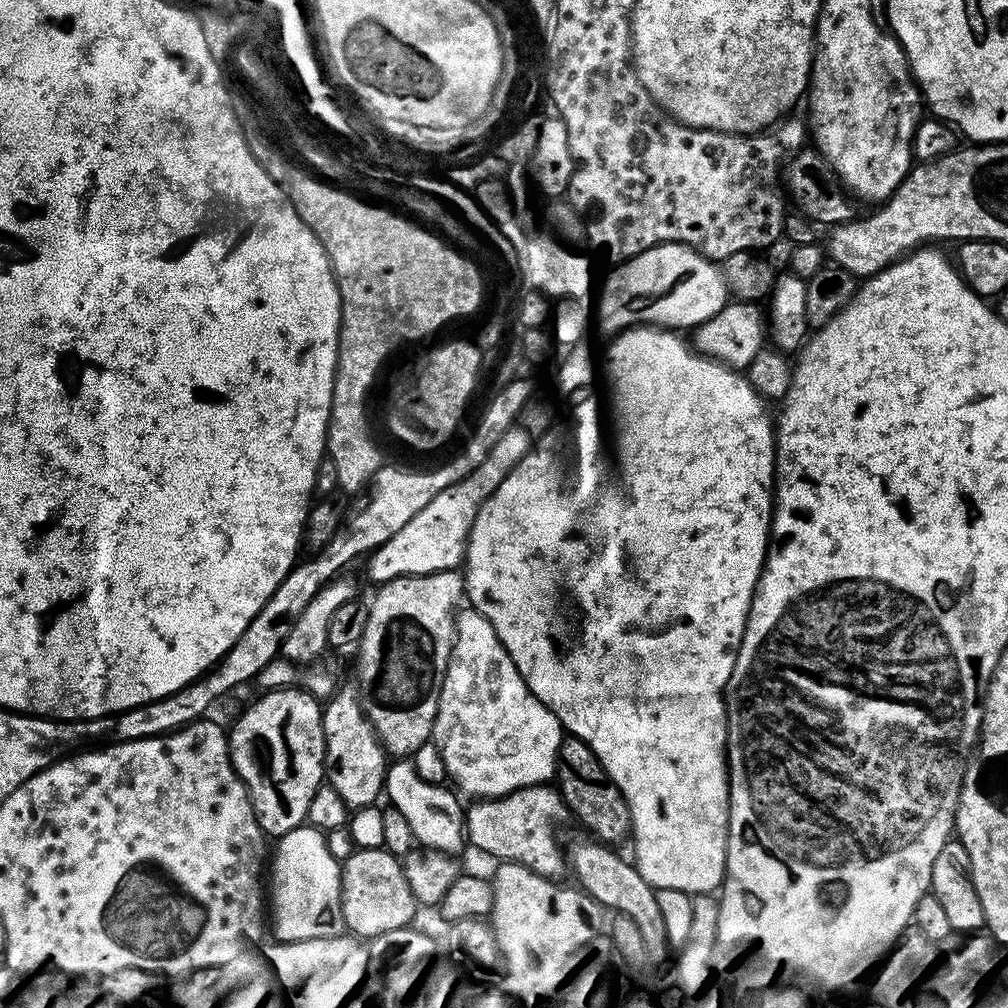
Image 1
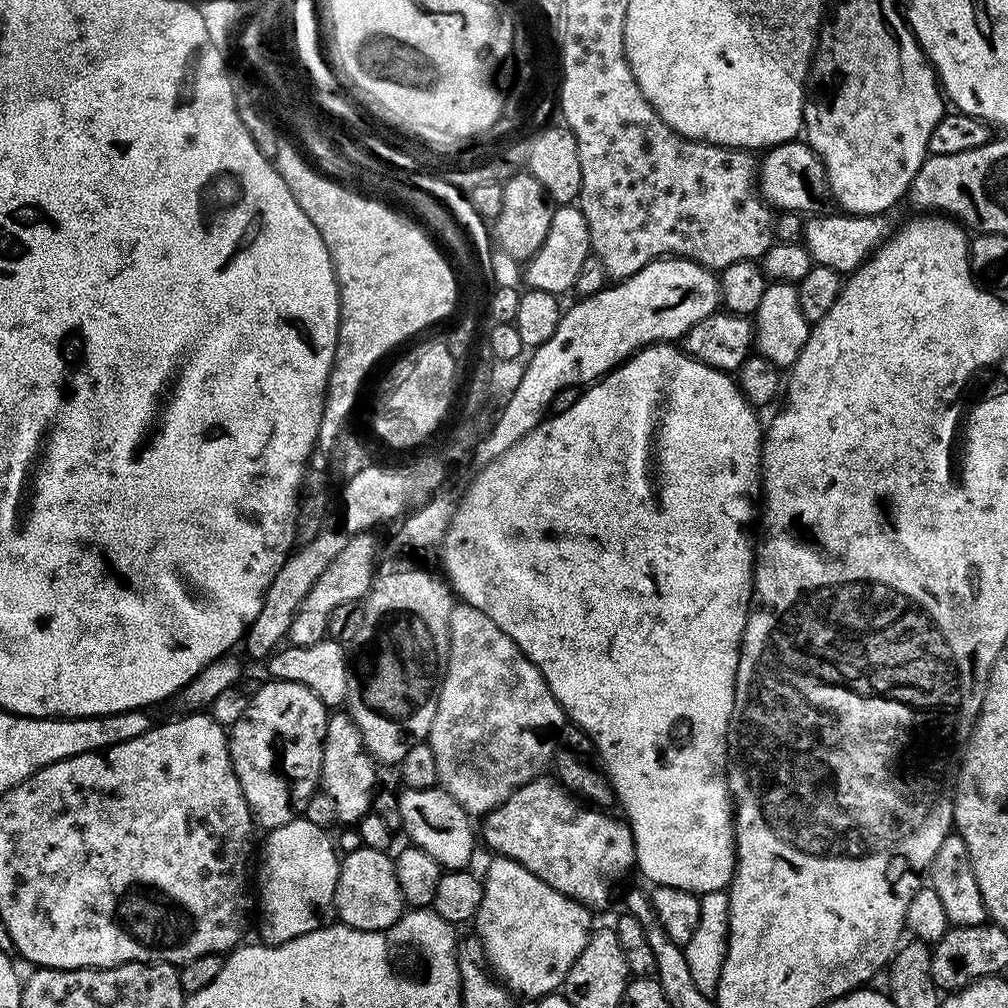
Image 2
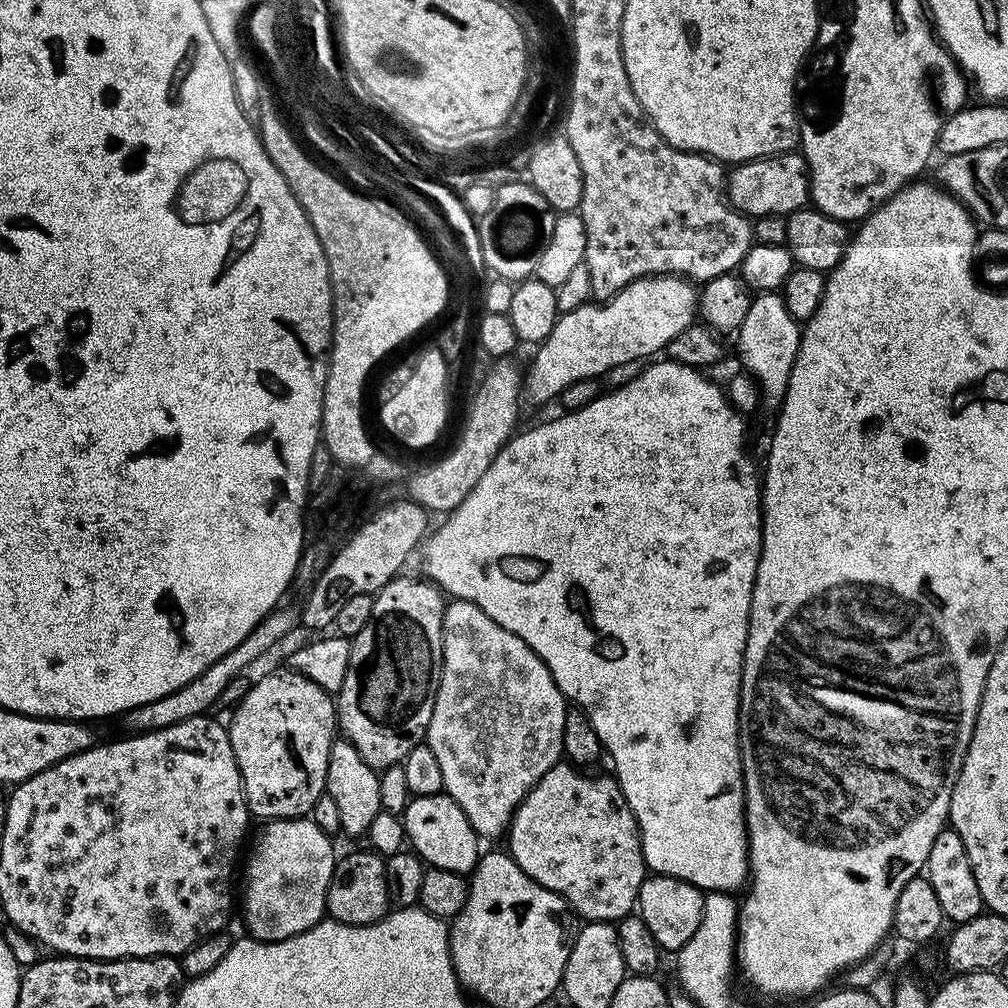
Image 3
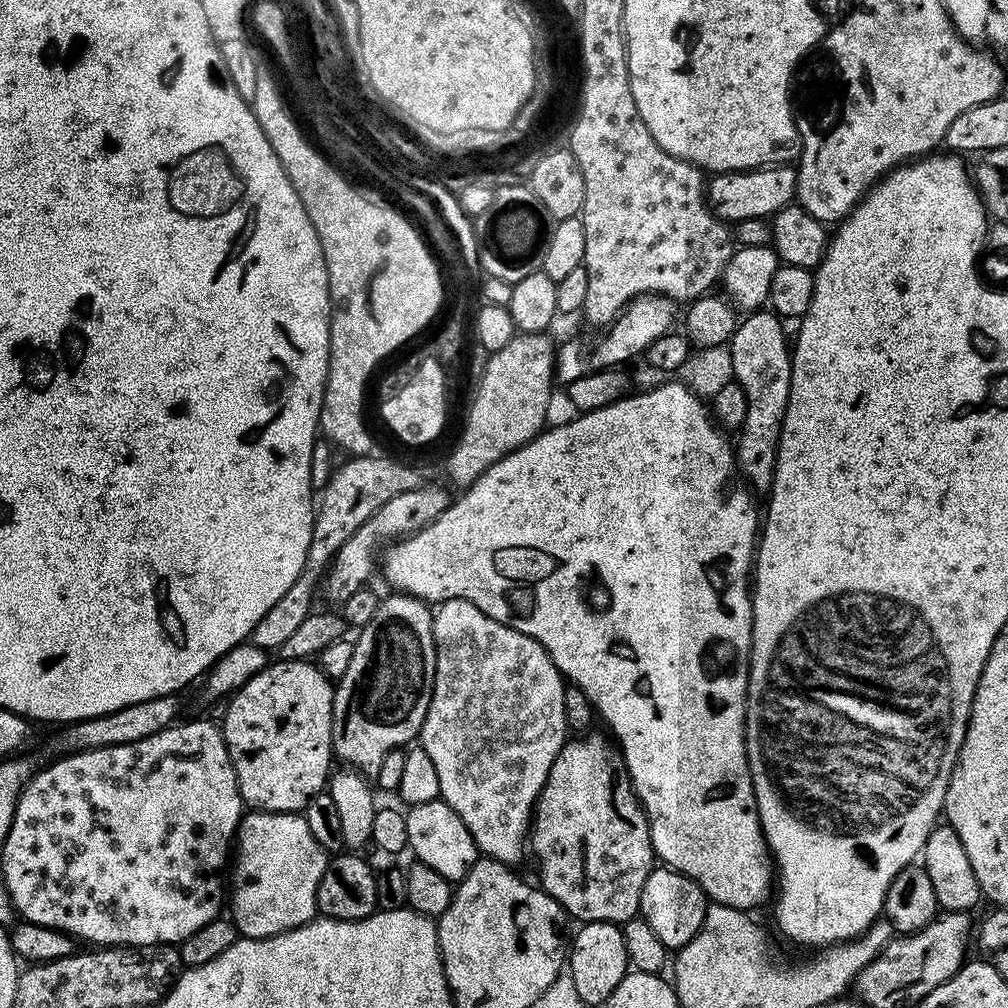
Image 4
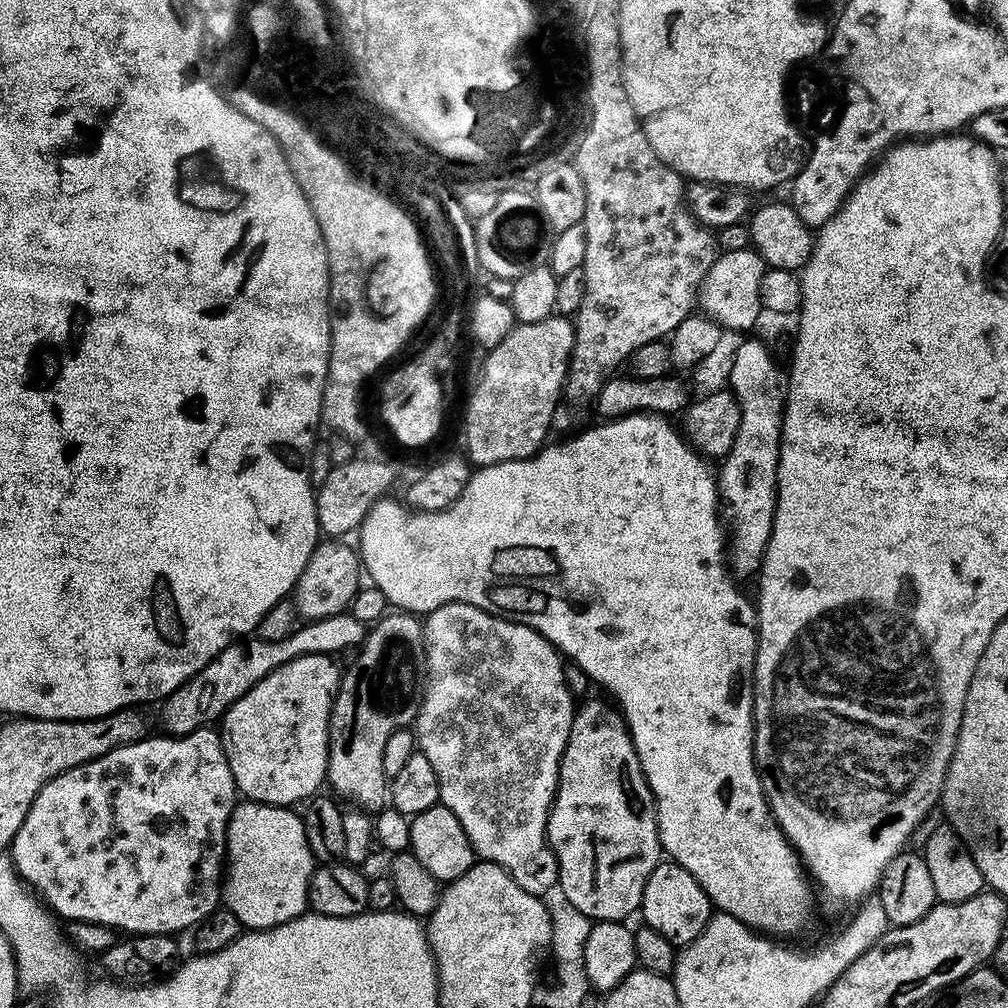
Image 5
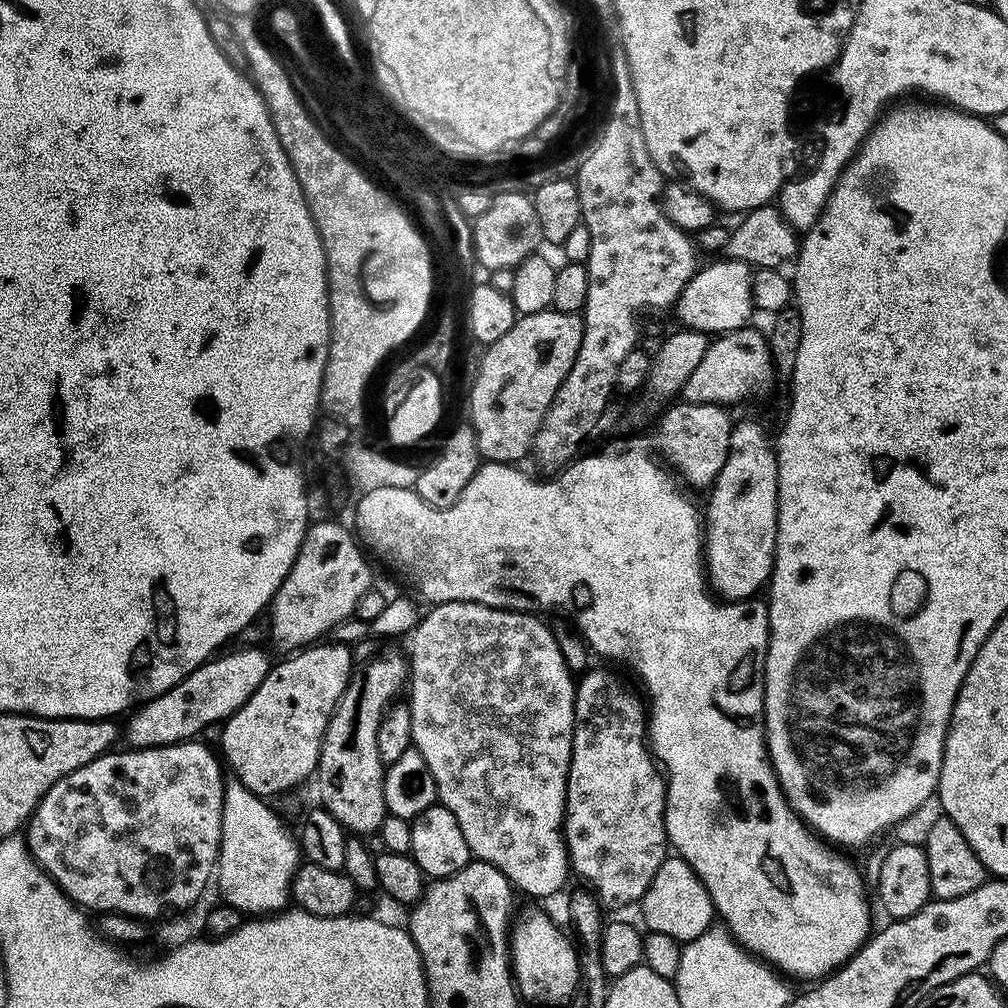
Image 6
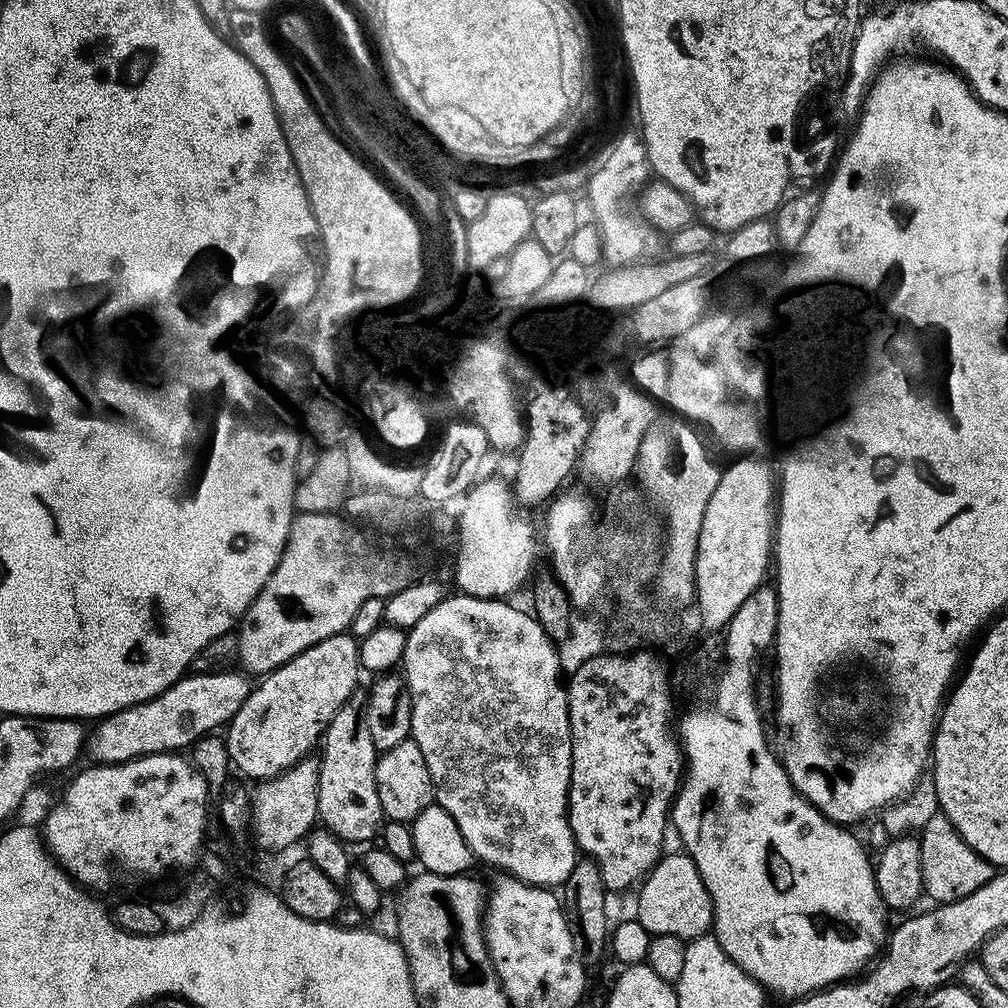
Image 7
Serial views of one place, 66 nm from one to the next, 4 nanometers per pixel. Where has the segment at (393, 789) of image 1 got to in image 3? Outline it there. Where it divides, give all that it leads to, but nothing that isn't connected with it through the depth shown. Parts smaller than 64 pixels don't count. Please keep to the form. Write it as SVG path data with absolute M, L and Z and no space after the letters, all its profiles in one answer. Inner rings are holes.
M412 796L402 813L404 835L411 851L415 852L425 865L461 874L471 873L476 866L478 837L470 826L466 814L447 796Z

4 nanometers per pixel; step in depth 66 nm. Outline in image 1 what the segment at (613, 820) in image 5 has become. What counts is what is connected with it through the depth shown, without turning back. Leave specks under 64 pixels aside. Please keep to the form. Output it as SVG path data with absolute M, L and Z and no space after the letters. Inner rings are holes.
M532 784L508 796L480 798L469 803L464 813L464 830L469 845L473 844L500 862L525 864L539 876L560 878L566 872L566 852L556 841L556 823L566 816L559 791L548 784Z

